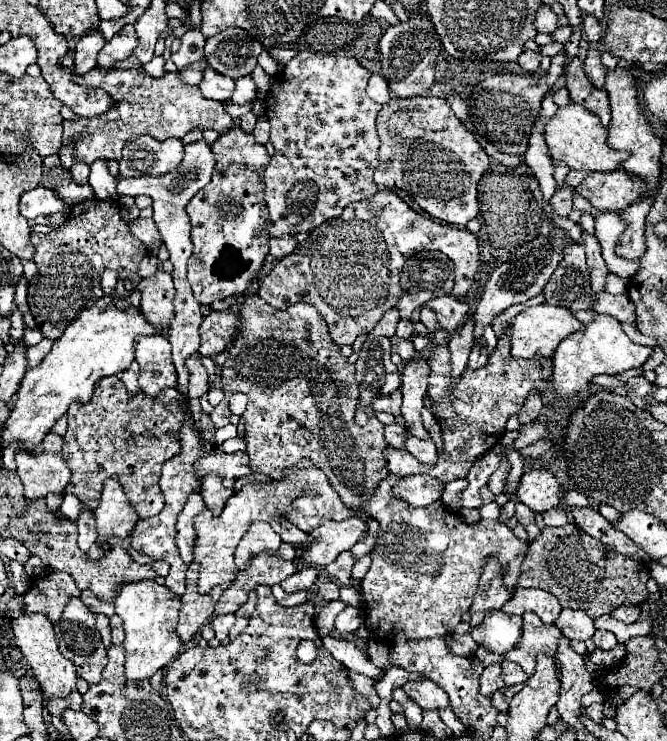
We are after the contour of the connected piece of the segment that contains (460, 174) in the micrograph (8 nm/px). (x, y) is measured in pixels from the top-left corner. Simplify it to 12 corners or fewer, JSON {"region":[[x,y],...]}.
{"region":[[393,97],[377,115],[375,183],[465,227],[481,145],[445,99]]}

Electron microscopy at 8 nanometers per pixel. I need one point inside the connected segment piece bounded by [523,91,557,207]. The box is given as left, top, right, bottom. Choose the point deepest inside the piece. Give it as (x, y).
(537, 157)

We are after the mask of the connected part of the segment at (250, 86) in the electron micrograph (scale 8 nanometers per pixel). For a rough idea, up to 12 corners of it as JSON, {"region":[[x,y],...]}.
{"region":[[251,75],[235,81],[231,99],[245,105],[255,97]]}

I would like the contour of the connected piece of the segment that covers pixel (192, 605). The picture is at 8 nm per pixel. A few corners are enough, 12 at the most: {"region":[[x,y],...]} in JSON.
{"region":[[191,563],[181,597],[177,635],[183,643],[209,621],[217,599],[231,585],[197,591],[199,567]]}

